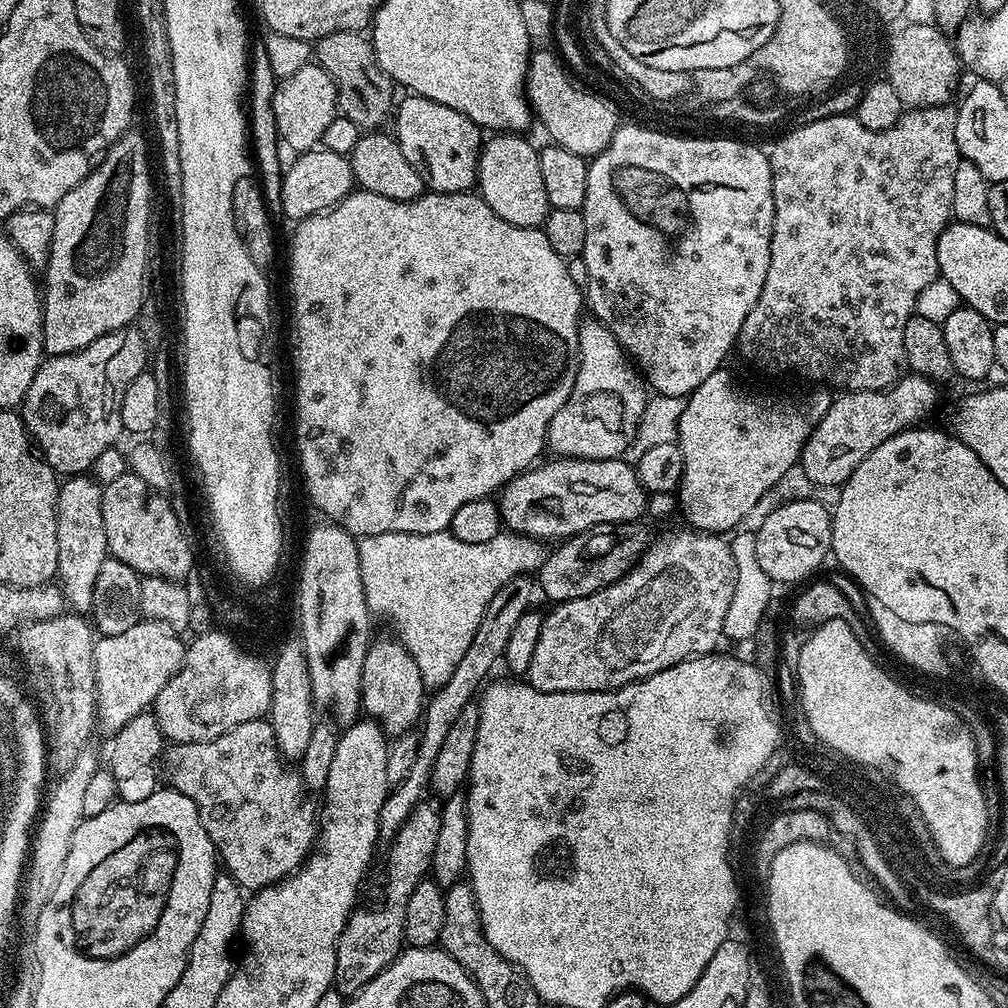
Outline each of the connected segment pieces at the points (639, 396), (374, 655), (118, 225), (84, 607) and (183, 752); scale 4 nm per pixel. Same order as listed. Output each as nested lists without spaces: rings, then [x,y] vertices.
[[[588,318],[580,325],[580,365],[576,371],[574,390],[570,398],[554,414],[548,424],[546,448],[553,457],[575,458],[578,460],[615,460],[623,457],[638,430],[642,410],[646,406],[649,389],[639,368],[624,347],[616,341],[614,334],[600,320]]]
[[[395,638],[373,639],[362,666],[360,702],[363,711],[379,724],[386,737],[401,736],[413,731],[421,723],[426,703],[424,692],[426,693],[426,685],[422,670],[418,670],[418,662],[414,662],[403,644]]]
[[[129,130],[104,153],[102,159],[92,169],[92,173],[85,178],[81,184],[74,186],[66,198],[62,198],[54,209],[56,221],[54,222],[54,238],[50,246],[48,263],[42,269],[42,311],[44,313],[44,356],[65,356],[71,352],[82,350],[90,346],[98,338],[102,338],[108,332],[116,332],[119,328],[129,327],[137,319],[140,313],[141,304],[144,301],[146,275],[150,265],[147,262],[147,254],[150,251],[150,221],[148,222],[148,207],[152,204],[152,180],[148,177],[148,148],[144,145],[142,137],[136,130]]]
[[[91,475],[70,476],[60,484],[60,496],[56,500],[56,529],[58,530],[56,576],[67,607],[76,614],[91,613],[98,569],[110,556],[106,542],[106,526],[102,526],[101,491],[101,485]]]
[[[267,719],[242,722],[213,740],[197,744],[172,744],[166,764],[172,767],[171,787],[196,803],[202,826],[210,834],[219,859],[241,889],[255,894],[287,879],[308,860],[318,837],[318,808],[304,800],[306,789],[299,771],[292,772],[276,744],[274,730]]]

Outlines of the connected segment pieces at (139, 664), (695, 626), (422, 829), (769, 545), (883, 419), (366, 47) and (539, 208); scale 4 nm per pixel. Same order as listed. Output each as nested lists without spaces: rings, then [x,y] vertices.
[[[141,619],[139,624],[130,626],[130,630],[124,631],[122,634],[114,634],[113,636],[100,636],[96,640],[94,646],[94,674],[96,675],[96,720],[98,721],[99,727],[104,727],[108,734],[117,732],[120,729],[122,723],[122,715],[120,712],[127,713],[129,711],[128,704],[140,704],[143,700],[148,702],[155,701],[156,696],[162,690],[162,686],[166,682],[170,682],[170,678],[174,678],[174,674],[180,669],[180,663],[184,657],[184,649],[186,647],[185,641],[180,641],[181,637],[177,633],[173,632],[171,628],[166,627],[165,624],[158,622],[157,620],[146,620]]]
[[[683,530],[673,536],[664,536],[661,540],[653,539],[640,556],[640,561],[635,564],[626,575],[618,578],[610,586],[590,594],[586,598],[562,600],[555,605],[552,613],[547,613],[542,622],[542,634],[538,634],[538,646],[534,646],[534,658],[530,658],[526,673],[527,683],[532,684],[543,692],[610,692],[614,688],[621,688],[623,684],[633,684],[636,680],[644,680],[650,674],[658,674],[678,662],[688,660],[691,656],[706,656],[717,651],[716,643],[721,643],[726,622],[726,610],[730,606],[730,598],[734,595],[734,554],[732,545],[723,535],[710,532],[697,532]]]
[[[422,802],[402,822],[402,826],[392,837],[388,848],[388,881],[384,884],[384,901],[377,908],[357,907],[344,923],[342,934],[336,940],[336,969],[334,970],[334,987],[337,988],[345,998],[351,998],[357,992],[363,990],[375,976],[382,974],[384,968],[389,968],[396,961],[405,947],[404,919],[406,918],[406,902],[410,894],[414,894],[414,886],[429,875],[434,858],[434,845],[438,842],[438,826],[440,825],[440,808],[437,805]]]
[[[792,500],[789,504],[784,504],[781,508],[776,508],[764,521],[760,524],[760,529],[755,529],[754,535],[756,537],[756,549],[758,550],[758,563],[762,565],[762,570],[766,570],[766,574],[772,579],[777,585],[780,584],[796,584],[799,585],[801,582],[807,581],[809,578],[807,576],[812,576],[820,568],[820,563],[824,559],[829,559],[830,553],[832,551],[832,512],[820,500]]]
[[[904,374],[891,388],[883,388],[881,392],[841,391],[833,399],[827,414],[816,423],[810,438],[804,444],[804,449],[800,452],[798,461],[799,471],[804,471],[805,478],[812,484],[821,484],[824,488],[834,487],[833,489],[842,486],[848,481],[850,474],[854,474],[856,467],[878,446],[882,446],[882,442],[894,438],[894,434],[903,432],[905,428],[927,421],[924,419],[935,410],[936,403],[940,400],[936,388],[937,385],[933,381],[927,380],[925,376]]]
[[[363,31],[335,32],[315,41],[314,56],[336,83],[339,115],[350,118],[362,130],[376,130],[389,123],[394,112],[393,81],[380,69],[372,41]]]
[[[492,134],[483,141],[480,150],[480,161],[476,171],[476,184],[478,194],[502,218],[502,222],[510,222],[510,226],[522,226],[523,228],[538,228],[543,225],[548,216],[550,205],[546,194],[546,185],[542,182],[542,166],[540,165],[540,153],[537,145],[532,145],[527,135],[524,134]]]

